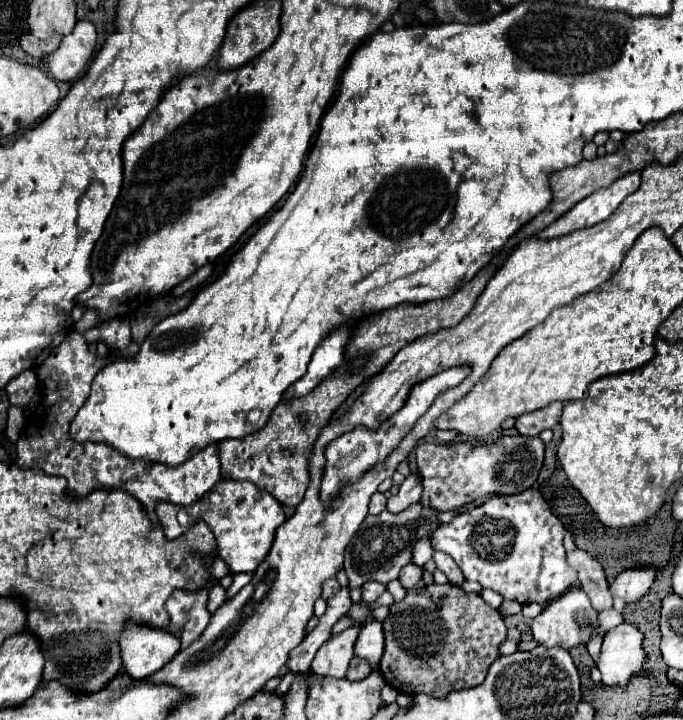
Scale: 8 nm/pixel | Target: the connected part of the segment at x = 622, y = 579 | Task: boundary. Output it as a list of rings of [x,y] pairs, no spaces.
[[[632,568],[616,576],[616,580],[610,584],[610,592],[612,596],[620,596],[626,604],[632,604],[638,602],[650,590],[652,582],[654,582],[654,570]]]

